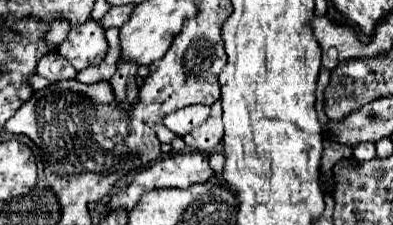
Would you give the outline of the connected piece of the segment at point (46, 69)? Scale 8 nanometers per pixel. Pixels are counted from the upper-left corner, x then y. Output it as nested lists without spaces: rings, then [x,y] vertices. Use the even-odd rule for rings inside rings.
[[[58,53],[46,55],[38,63],[38,73],[50,81],[60,81],[60,79],[70,79],[76,77],[76,69]]]

